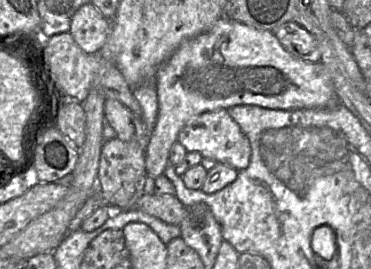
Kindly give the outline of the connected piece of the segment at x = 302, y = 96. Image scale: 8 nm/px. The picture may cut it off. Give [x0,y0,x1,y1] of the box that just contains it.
[145,16,338,178]

